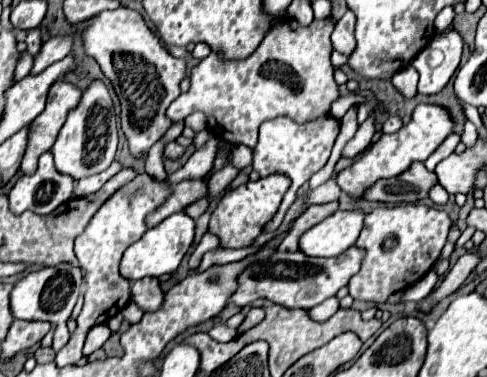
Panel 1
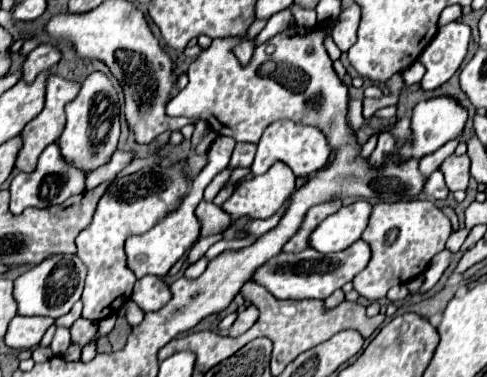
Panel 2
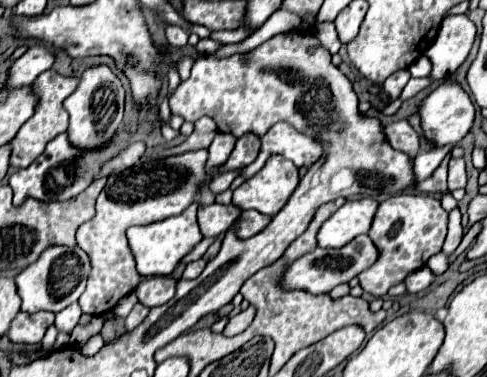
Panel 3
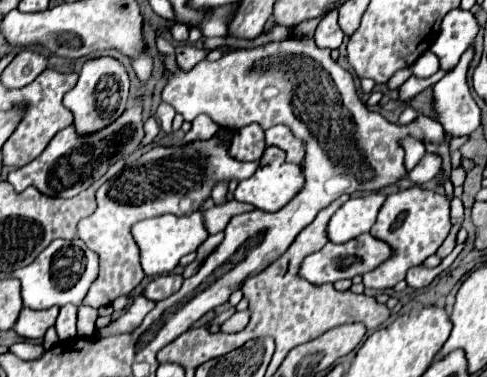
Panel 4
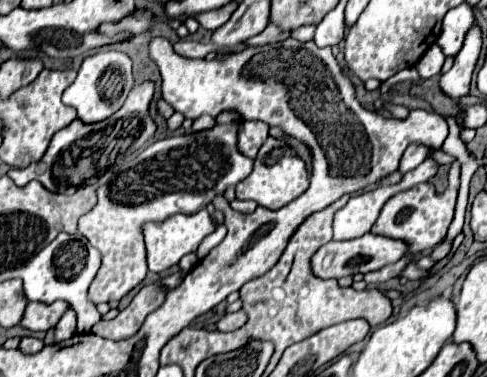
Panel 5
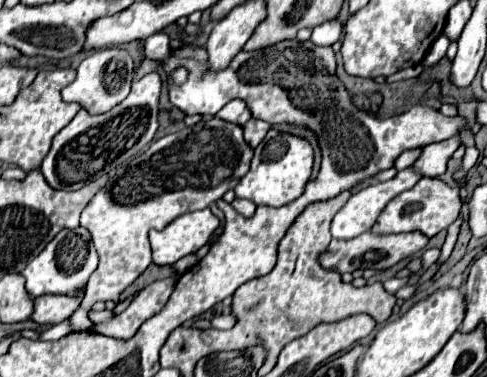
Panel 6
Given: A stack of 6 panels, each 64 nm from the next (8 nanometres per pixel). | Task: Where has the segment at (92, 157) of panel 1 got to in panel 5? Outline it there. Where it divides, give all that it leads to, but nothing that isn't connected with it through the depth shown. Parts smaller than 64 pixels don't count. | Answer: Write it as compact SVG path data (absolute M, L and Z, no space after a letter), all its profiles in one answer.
M100 50L98 54L84 58L75 81L64 90L62 102L76 108L78 118L88 124L94 120L106 120L120 108L120 104L124 104L132 84L132 60L118 50Z

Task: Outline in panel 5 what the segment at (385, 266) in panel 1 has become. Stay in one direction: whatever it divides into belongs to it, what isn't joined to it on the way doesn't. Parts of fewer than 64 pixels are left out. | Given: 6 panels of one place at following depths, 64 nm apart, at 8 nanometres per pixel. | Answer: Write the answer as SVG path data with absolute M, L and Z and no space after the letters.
M452 176L450 186L440 194L432 182L422 182L416 188L410 188L410 190L404 190L404 192L394 194L384 204L384 208L382 208L376 224L372 226L372 232L374 234L380 234L380 236L392 236L392 238L406 240L410 244L410 252L394 264L364 274L363 280L366 280L366 284L378 284L378 282L386 282L392 276L401 276L406 264L408 264L408 260L416 252L428 250L434 244L438 244L440 240L444 240L446 230L448 230L448 226L450 226L450 222L454 218L454 206L456 206L458 186L460 186L460 178L454 180L454 176Z

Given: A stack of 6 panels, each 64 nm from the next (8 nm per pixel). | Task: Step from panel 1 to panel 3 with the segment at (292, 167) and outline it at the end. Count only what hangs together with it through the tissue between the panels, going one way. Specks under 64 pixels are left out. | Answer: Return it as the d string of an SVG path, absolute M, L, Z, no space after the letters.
M286 122L274 124L262 136L262 148L260 148L258 158L252 164L240 168L238 176L252 178L264 166L268 156L272 156L272 154L282 154L284 158L292 160L298 168L302 168L302 166L310 166L314 162L314 158L318 158L322 154L322 146L316 140L296 132Z

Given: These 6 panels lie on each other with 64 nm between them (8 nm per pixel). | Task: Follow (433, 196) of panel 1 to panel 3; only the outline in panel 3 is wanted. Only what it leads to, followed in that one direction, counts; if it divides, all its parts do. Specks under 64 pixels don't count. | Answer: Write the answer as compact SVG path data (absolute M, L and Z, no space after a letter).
M452 149L446 155L440 166L436 169L432 176L424 181L418 181L414 184L411 191L426 192L426 193L445 193L448 191L447 185L447 174L448 174L448 163L452 157Z

